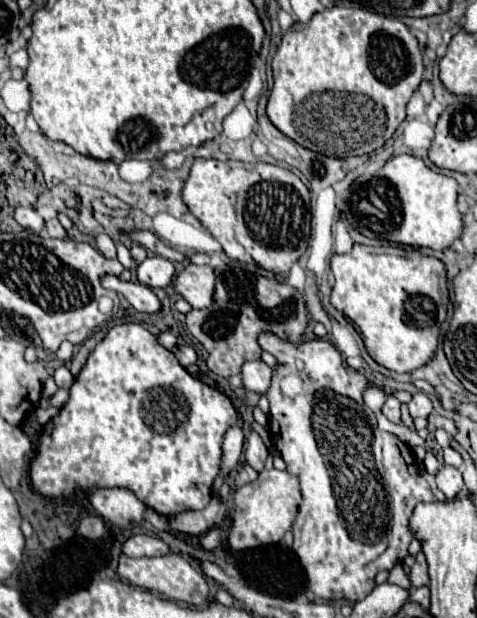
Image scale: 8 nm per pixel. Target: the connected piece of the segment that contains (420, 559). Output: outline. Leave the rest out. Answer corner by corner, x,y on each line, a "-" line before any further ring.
422,552
416,556
416,564
412,566
412,572
410,572
410,582
412,582
412,588
420,588
428,584
428,562

